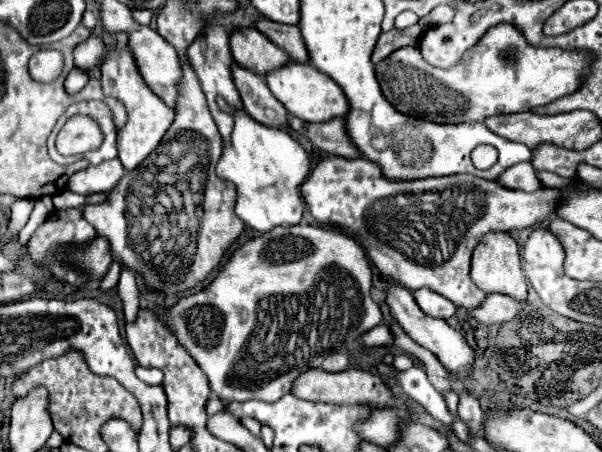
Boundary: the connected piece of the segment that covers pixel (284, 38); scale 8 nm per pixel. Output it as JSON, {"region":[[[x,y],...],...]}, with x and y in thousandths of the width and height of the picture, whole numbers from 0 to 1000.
{"region":[[[427,40],[424,62],[430,71],[437,71],[453,97],[470,106],[483,124],[483,133],[493,133],[493,137],[513,133],[510,106],[507,106],[507,97],[500,97],[500,71],[493,58],[477,58],[477,53],[450,49],[444,40]]]}

